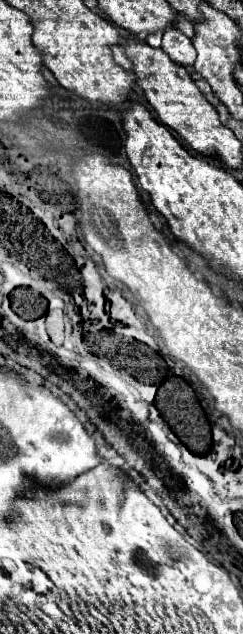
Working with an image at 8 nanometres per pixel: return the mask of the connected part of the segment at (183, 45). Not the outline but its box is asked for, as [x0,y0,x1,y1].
[163,28,195,68]

